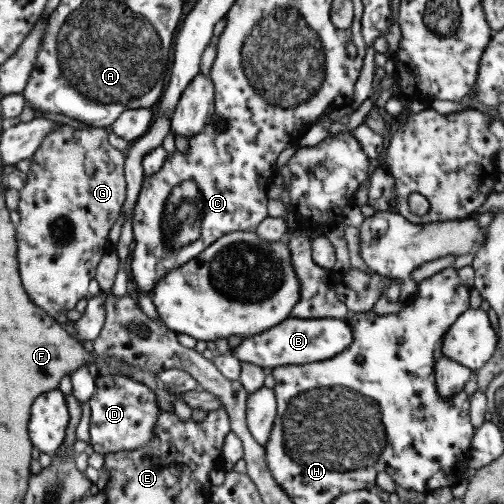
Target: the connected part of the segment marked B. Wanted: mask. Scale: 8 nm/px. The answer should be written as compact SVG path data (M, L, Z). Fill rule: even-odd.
M288 317L256 336L244 338L232 354L240 361L260 366L262 369L287 365L302 365L310 362L329 360L346 350L353 341L353 330L346 320L301 319Z

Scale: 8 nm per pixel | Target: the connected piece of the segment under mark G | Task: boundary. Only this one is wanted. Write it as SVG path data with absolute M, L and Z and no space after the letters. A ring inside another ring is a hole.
M62 124L51 130L41 142L41 145L30 159L30 169L27 172L25 185L19 190L20 201L17 211L20 213L20 222L15 227L17 232L17 259L21 276L21 283L31 301L39 306L48 316L56 317L57 314L66 313L72 310L82 300L88 297L88 284L95 278L98 263L106 253L105 248L108 244L108 232L114 226L114 222L119 217L120 207L123 206L127 197L127 182L125 181L125 157L122 151L112 147L108 143L109 129L104 127L87 126L82 129L75 129L71 126Z

